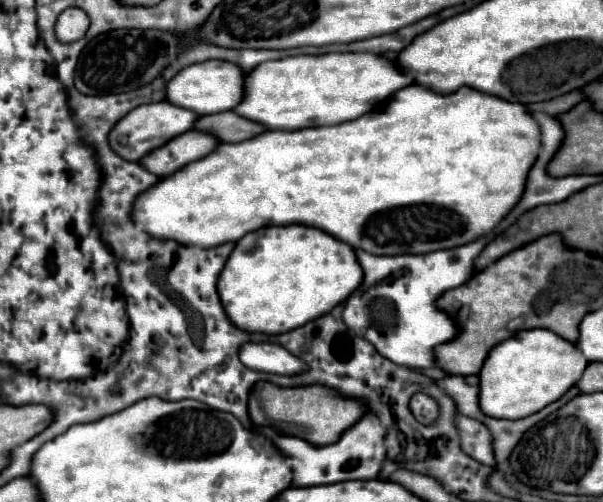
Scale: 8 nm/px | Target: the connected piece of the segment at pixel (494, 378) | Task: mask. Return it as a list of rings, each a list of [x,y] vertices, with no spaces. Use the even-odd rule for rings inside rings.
[[[529,329],[519,331],[511,339],[495,345],[489,353],[481,373],[479,373],[479,405],[485,415],[497,419],[521,419],[531,413],[541,411],[549,403],[561,399],[573,385],[579,375],[583,375],[583,367],[587,367],[587,359],[573,345],[563,341],[559,335],[547,329]]]

